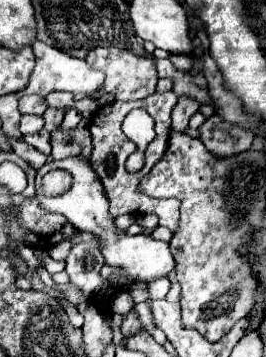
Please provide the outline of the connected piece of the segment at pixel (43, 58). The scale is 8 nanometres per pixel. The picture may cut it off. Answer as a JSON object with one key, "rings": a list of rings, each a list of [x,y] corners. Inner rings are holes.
{"rings":[[[34,41],[32,45],[34,49],[34,55],[36,55],[36,67],[28,79],[28,85],[22,93],[26,95],[32,95],[32,93],[38,93],[38,95],[48,95],[50,91],[70,91],[74,95],[84,95],[92,101],[96,101],[98,105],[108,105],[108,103],[114,103],[116,95],[112,93],[100,93],[102,91],[102,83],[104,83],[104,75],[102,71],[98,69],[90,69],[90,65],[82,59],[72,59],[70,55],[50,47],[50,45],[44,45],[42,41]]]}

